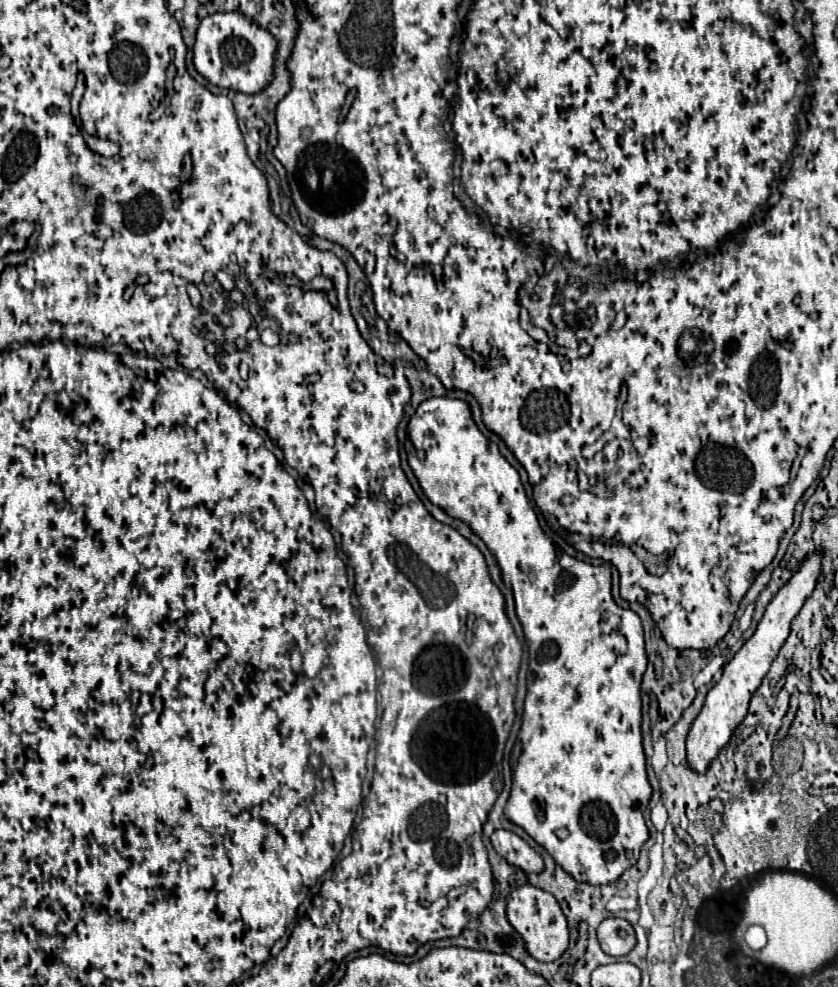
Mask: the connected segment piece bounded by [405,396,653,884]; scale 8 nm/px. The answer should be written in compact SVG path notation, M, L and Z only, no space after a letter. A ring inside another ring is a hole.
M447 396L427 398L425 402L419 404L415 416L409 420L407 434L408 441L405 444L405 448L409 456L408 464L411 466L413 474L417 476L425 496L435 506L443 508L449 516L459 518L465 524L469 524L471 530L487 544L487 548L497 558L497 562L501 566L501 572L503 572L503 580L513 590L517 616L521 620L525 642L527 648L529 648L529 668L535 672L535 680L529 686L527 698L525 698L523 724L521 724L521 730L519 730L519 740L523 744L523 752L521 752L517 768L513 772L513 790L511 790L511 796L509 796L507 806L505 806L505 818L509 822L513 822L515 826L523 828L575 880L587 882L587 884L615 882L627 868L631 868L637 862L641 846L649 838L649 830L647 830L647 824L645 824L645 818L643 818L643 810L649 806L653 790L651 790L651 784L647 780L645 752L643 752L643 744L641 744L641 678L643 678L643 672L647 668L647 654L645 654L641 618L633 610L623 610L623 608L619 608L615 604L615 600L611 596L611 568L609 568L609 564L593 566L593 564L581 562L581 560L577 560L573 556L567 556L567 554L563 554L563 556L555 554L553 540L549 536L545 536L545 532L541 530L539 520L537 520L537 516L533 512L533 506L529 504L525 488L523 488L523 484L519 480L519 472L501 456L497 444L481 434L481 430L477 428L475 420L471 416L471 410L469 410L467 402L457 400L457 398L447 398ZM417 452L423 452L425 458L419 460ZM561 828L565 828L569 832L569 836L563 838L563 840L557 838L557 830L561 830Z

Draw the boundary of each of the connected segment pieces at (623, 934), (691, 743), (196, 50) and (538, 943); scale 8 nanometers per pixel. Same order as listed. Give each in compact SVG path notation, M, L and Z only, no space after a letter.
M605 918L597 928L597 938L603 952L611 956L625 956L637 944L633 926L623 918Z
M815 552L809 556L809 560L805 560L805 564L799 568L799 572L777 592L773 602L767 606L755 634L731 658L731 662L723 668L721 680L709 690L703 710L697 716L697 720L693 722L689 736L687 736L687 760L695 772L705 772L705 768L709 768L711 760L729 742L733 730L747 716L749 700L751 700L753 692L761 686L761 680L769 672L771 662L777 658L783 642L787 640L789 630L791 630L791 620L797 616L797 612L801 610L801 604L805 604L805 600L811 596L811 592L817 584L819 568L821 568L821 554Z
M217 12L203 18L199 24L193 46L193 64L197 72L213 86L257 94L271 84L275 72L275 54L277 40L267 28L261 28L241 12Z
M531 884L513 890L507 900L507 918L513 924L513 928L523 936L527 952L539 962L553 962L567 950L567 920L561 912L559 902L549 892L533 888Z

